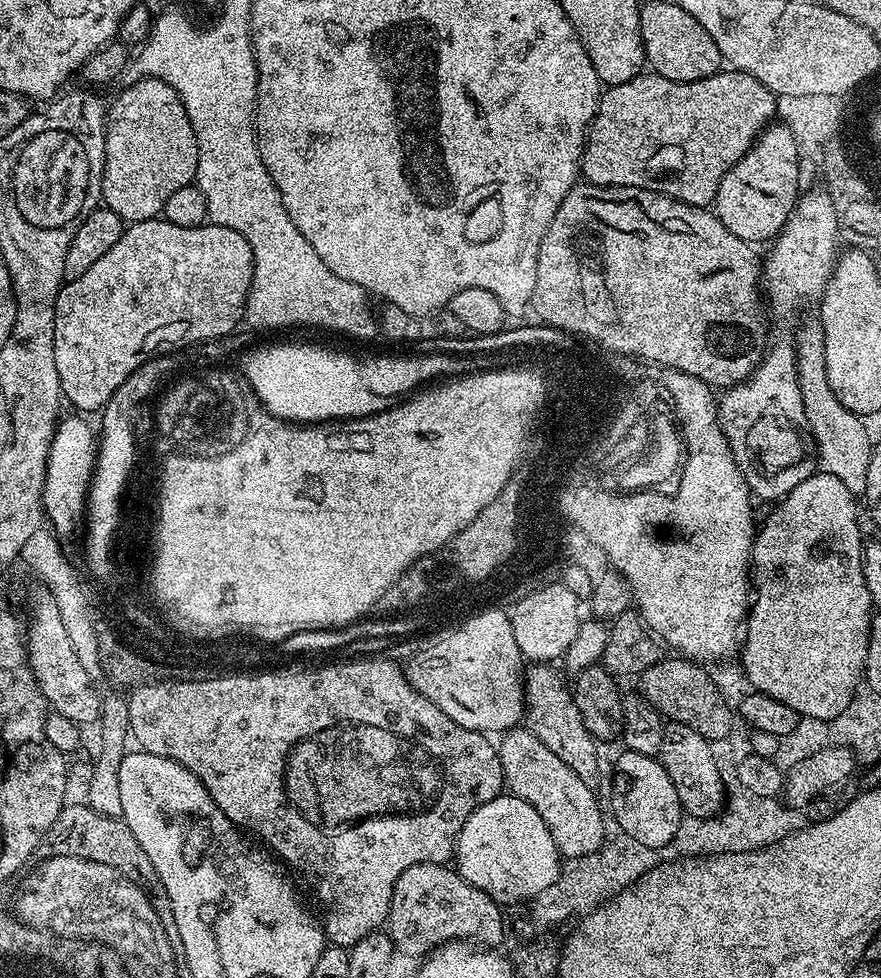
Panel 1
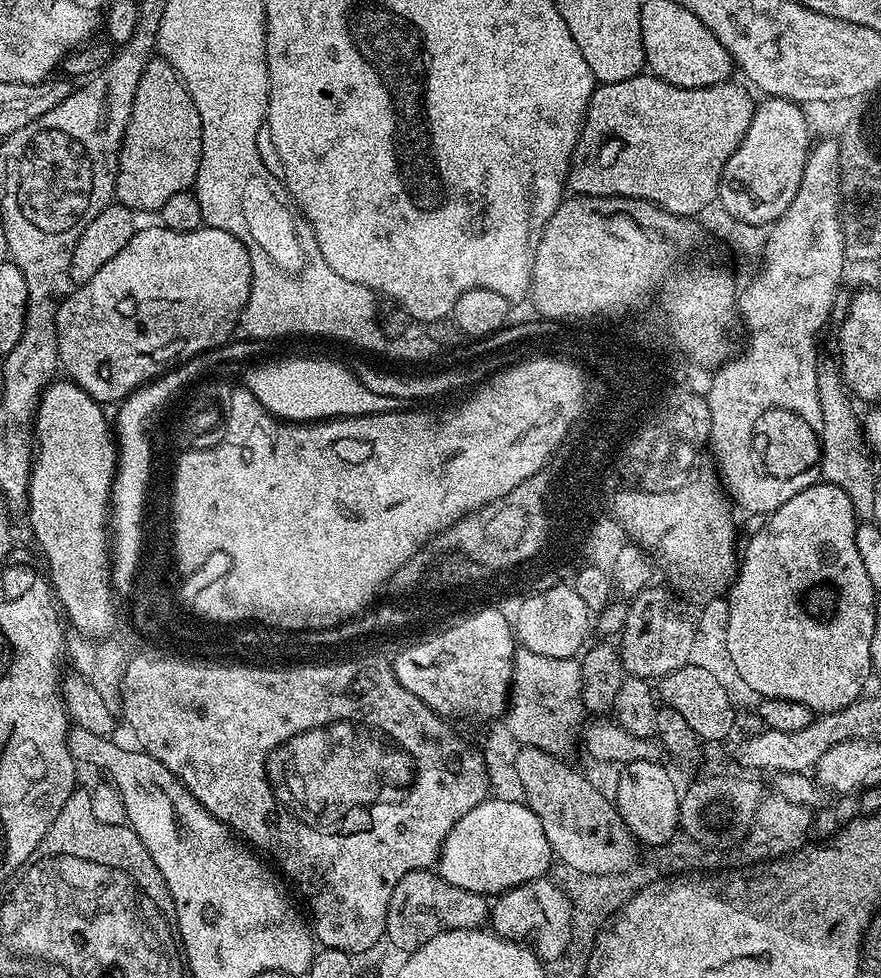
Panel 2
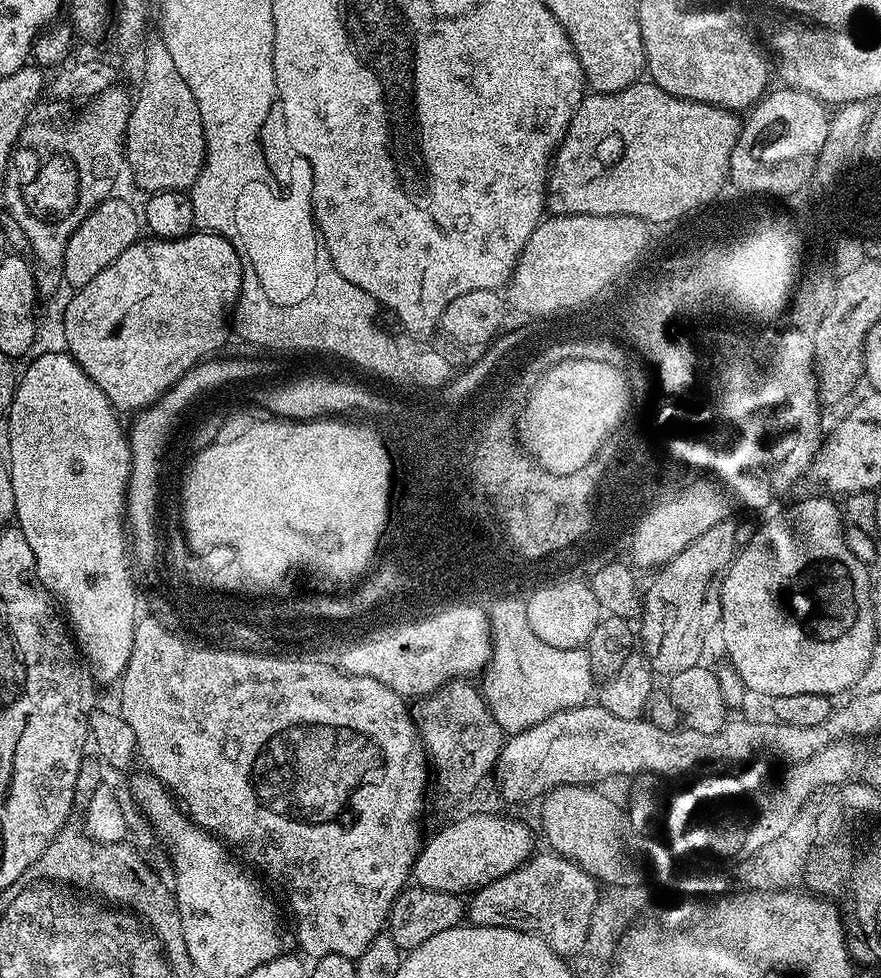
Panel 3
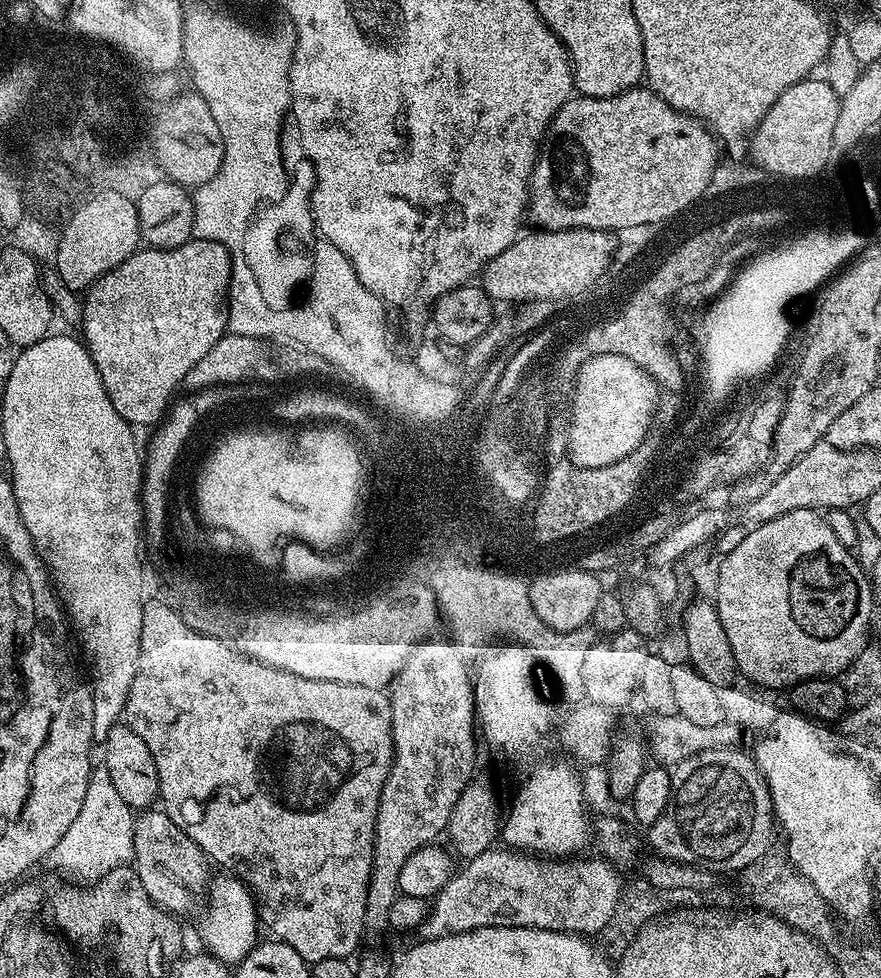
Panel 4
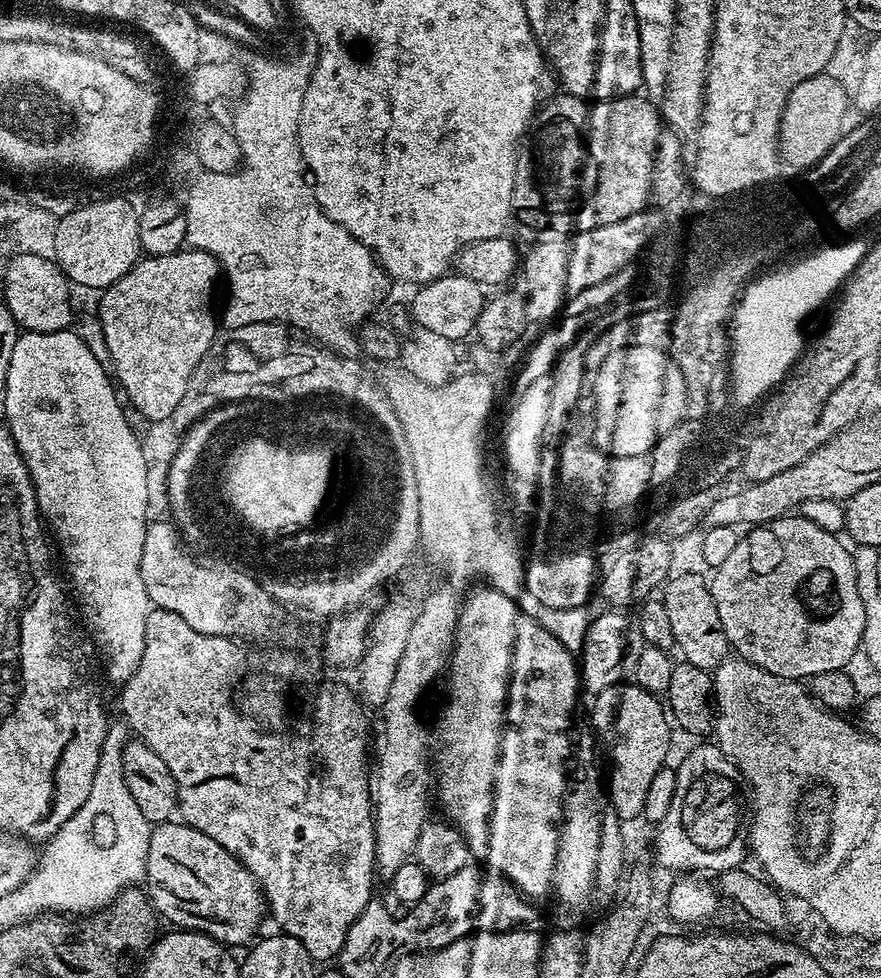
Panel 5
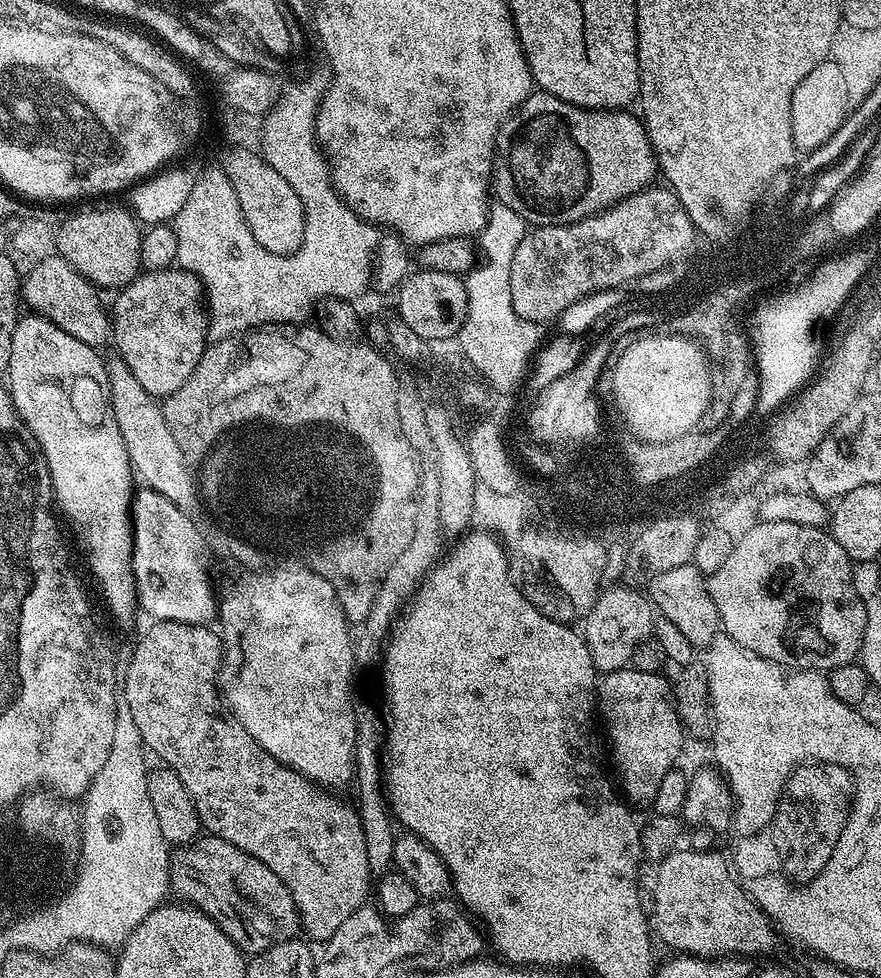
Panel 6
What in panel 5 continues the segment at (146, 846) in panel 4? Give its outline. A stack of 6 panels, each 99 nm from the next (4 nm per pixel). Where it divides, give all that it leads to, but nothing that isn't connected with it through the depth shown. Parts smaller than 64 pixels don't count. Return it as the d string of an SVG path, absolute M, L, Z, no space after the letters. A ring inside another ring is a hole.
M171 820L153 827L150 847L147 850L147 874L144 884L153 911L172 923L169 925L183 931L204 932L212 940L230 948L244 943L247 945L257 935L255 932L267 913L267 903L259 884L242 866L240 860L234 858L213 838L180 820Z

